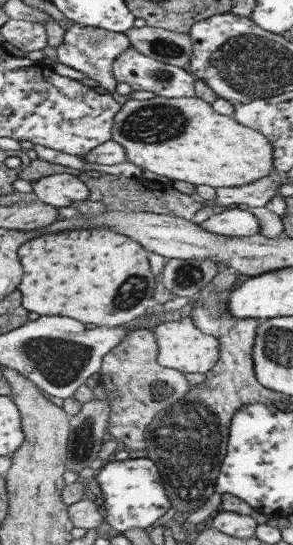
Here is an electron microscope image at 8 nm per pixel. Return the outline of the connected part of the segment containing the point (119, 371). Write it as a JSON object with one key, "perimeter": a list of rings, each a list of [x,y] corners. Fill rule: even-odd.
{"perimeter":[[[134,328],[102,356],[99,382],[106,383],[104,389],[112,392],[106,435],[132,450],[145,450],[146,431],[150,424],[171,406],[172,401],[181,400],[189,386],[183,372],[158,364],[154,332]]]}

